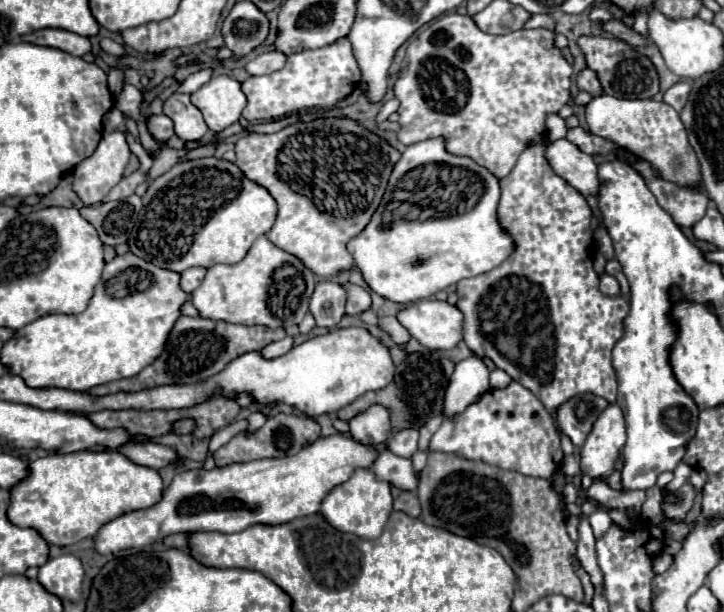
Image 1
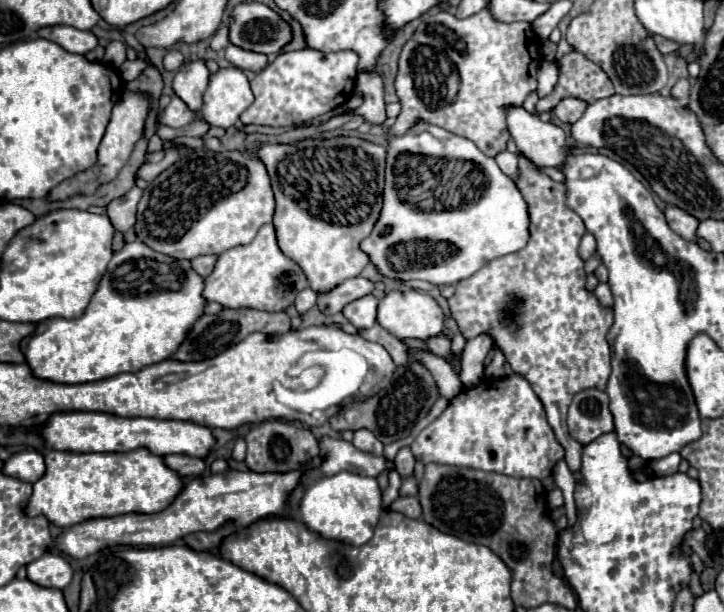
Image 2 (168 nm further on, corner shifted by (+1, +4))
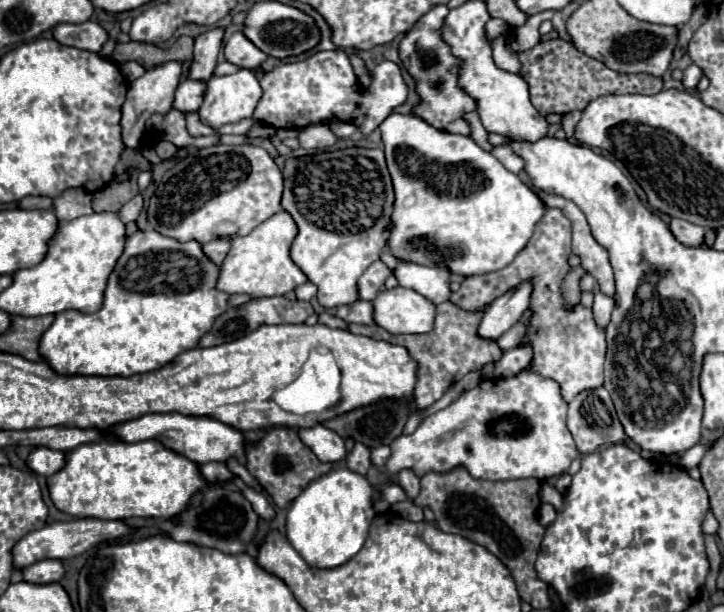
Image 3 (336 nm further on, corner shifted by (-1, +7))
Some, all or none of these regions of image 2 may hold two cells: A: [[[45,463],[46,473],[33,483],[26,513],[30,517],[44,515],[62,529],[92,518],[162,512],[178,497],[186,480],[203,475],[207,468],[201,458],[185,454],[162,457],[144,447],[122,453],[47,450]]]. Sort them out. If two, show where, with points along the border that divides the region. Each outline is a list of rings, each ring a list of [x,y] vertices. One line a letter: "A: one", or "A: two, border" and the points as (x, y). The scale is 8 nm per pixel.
A: two, border (163, 456), (163, 461), (185, 480)

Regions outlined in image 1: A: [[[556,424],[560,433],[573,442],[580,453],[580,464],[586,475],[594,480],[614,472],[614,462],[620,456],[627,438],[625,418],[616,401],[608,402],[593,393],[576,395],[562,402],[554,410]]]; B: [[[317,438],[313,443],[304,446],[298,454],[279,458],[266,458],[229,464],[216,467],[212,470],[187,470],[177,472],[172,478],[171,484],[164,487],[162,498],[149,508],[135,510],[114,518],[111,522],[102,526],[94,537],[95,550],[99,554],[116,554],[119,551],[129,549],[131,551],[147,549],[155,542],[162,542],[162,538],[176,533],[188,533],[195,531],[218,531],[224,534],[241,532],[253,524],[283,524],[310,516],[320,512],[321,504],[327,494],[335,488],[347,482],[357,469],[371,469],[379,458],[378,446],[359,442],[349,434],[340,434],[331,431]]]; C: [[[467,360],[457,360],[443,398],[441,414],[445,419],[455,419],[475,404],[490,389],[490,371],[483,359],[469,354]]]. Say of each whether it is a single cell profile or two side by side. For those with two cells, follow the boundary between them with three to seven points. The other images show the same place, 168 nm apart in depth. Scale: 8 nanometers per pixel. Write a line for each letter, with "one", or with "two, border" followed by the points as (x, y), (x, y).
A: two, border (608, 403), (597, 415), (589, 433), (578, 450)
B: one
C: one

